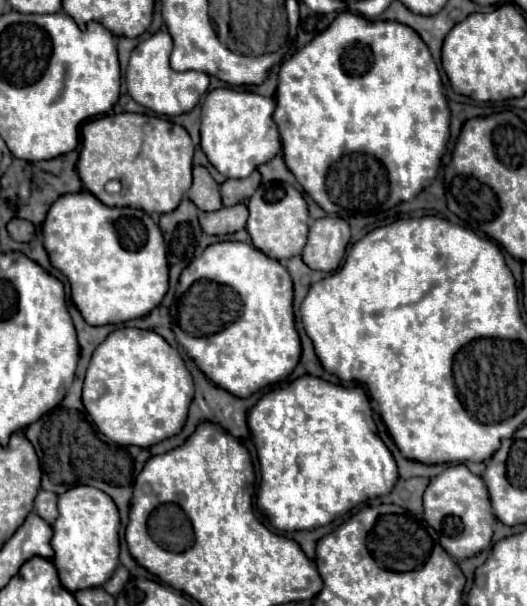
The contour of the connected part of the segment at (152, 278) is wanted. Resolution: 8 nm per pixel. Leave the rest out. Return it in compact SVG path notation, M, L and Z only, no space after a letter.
M93 193L61 195L43 221L43 247L71 283L71 299L89 325L125 323L147 315L169 289L167 247L147 211L107 207Z

